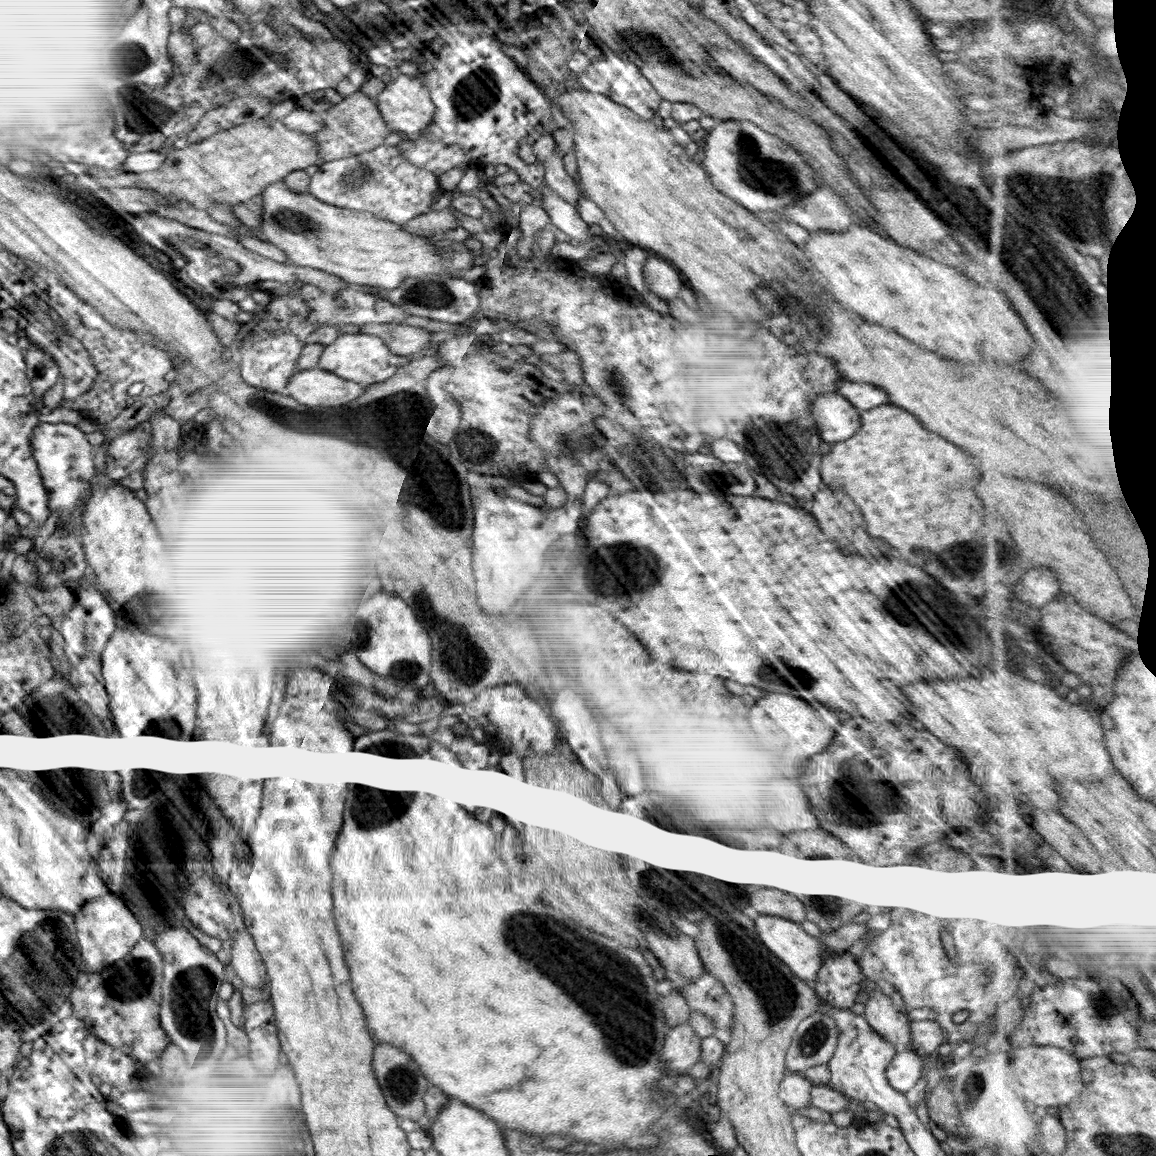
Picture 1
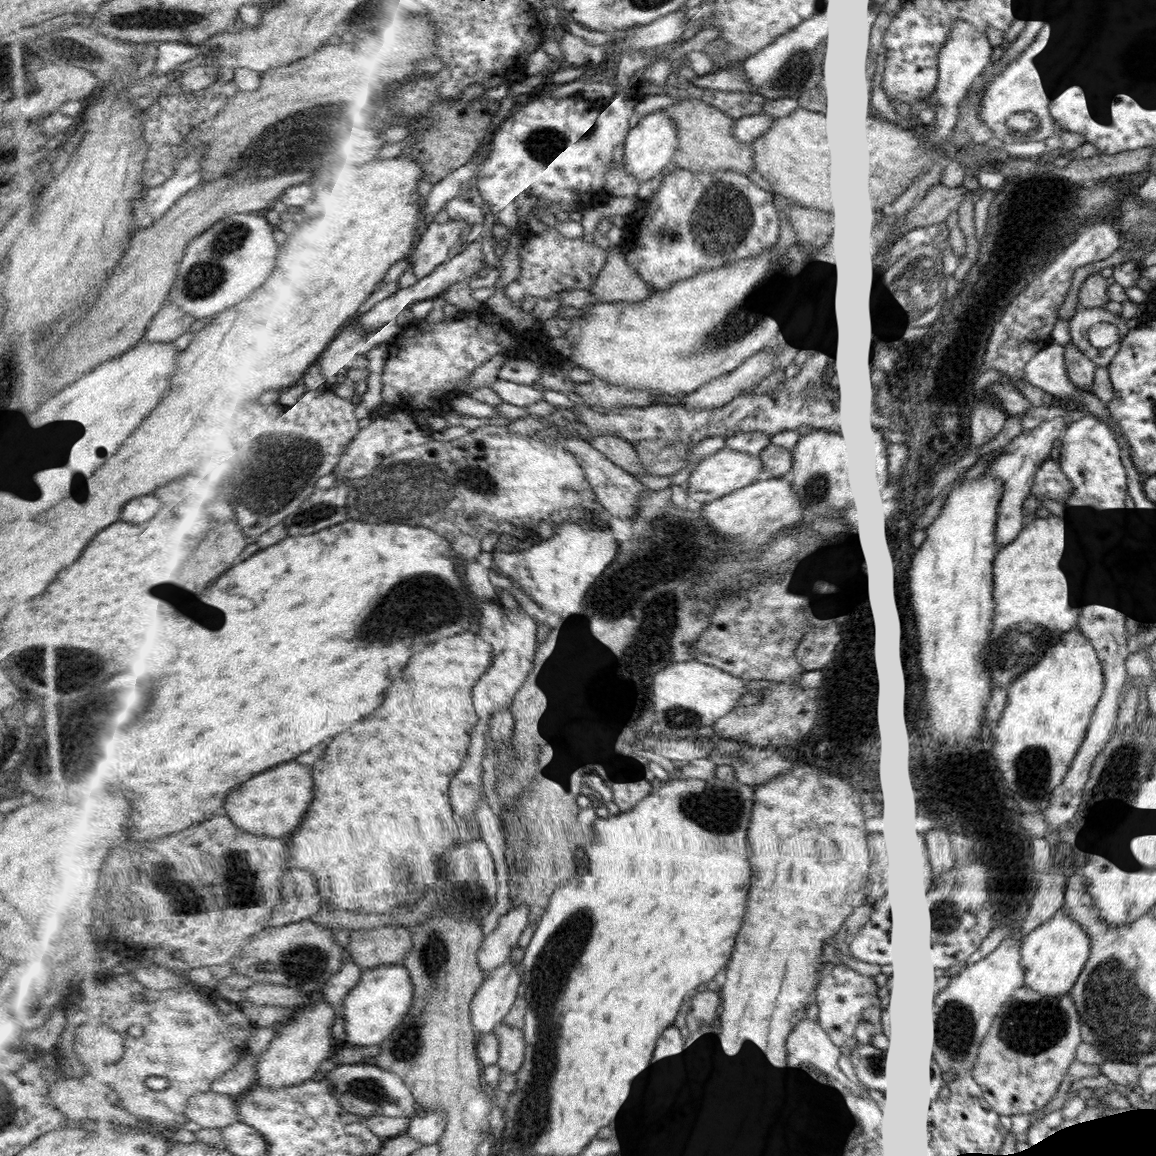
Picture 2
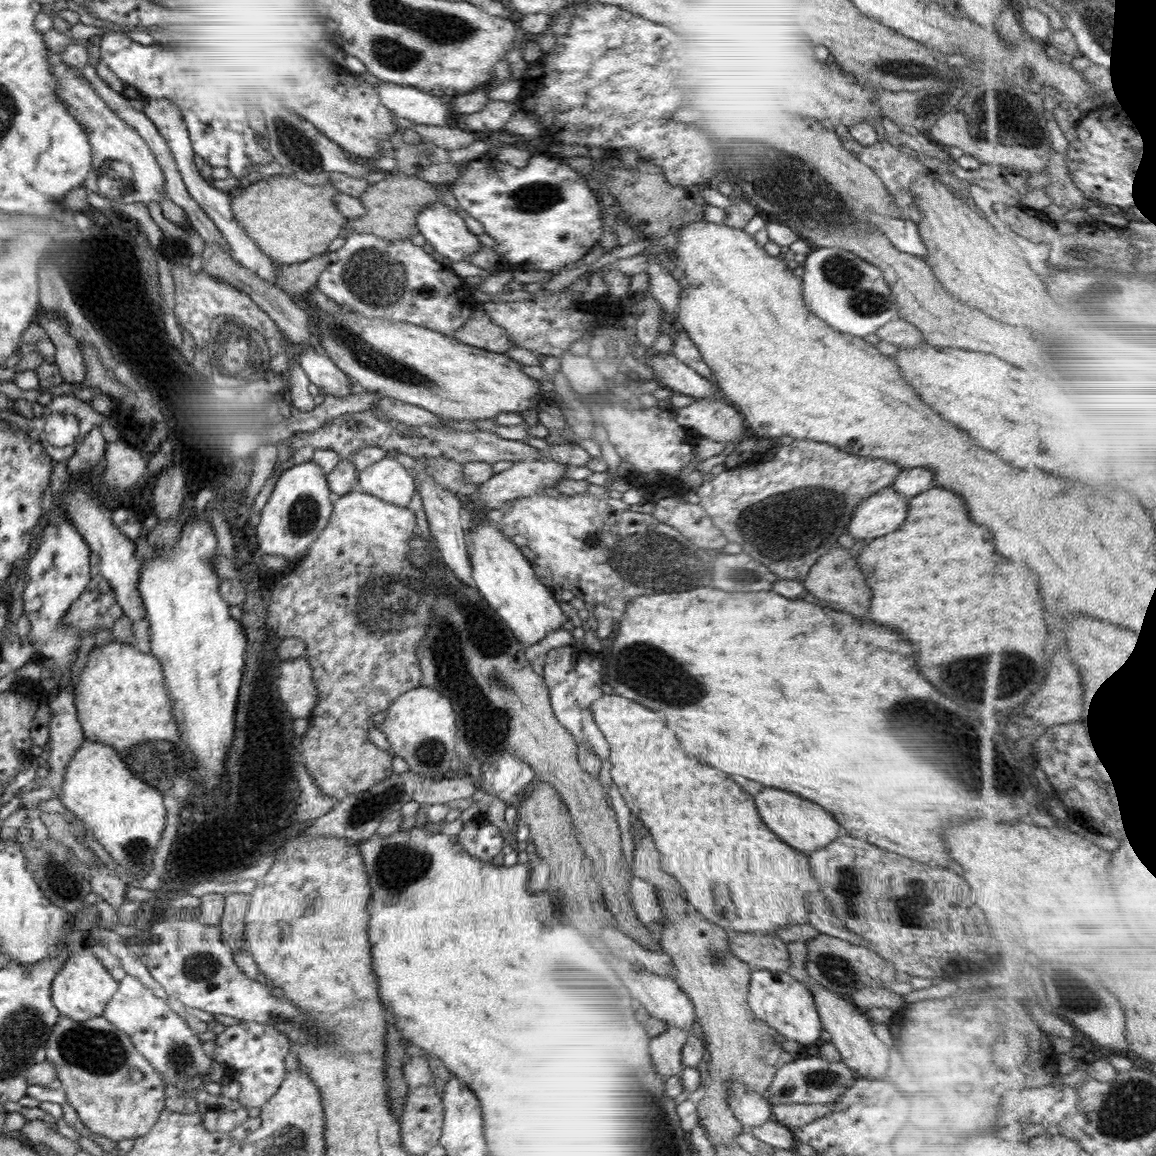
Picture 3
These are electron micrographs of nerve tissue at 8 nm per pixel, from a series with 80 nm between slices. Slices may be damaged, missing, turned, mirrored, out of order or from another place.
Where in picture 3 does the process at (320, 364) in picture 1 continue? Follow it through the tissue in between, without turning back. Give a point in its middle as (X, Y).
(386, 479)

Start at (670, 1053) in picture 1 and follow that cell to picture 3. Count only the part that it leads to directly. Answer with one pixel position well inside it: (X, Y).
(663, 1050)

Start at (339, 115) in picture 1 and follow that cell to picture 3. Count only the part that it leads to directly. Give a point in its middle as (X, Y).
(387, 205)

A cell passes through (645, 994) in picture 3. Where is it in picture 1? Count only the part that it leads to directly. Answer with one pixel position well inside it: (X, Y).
(709, 998)

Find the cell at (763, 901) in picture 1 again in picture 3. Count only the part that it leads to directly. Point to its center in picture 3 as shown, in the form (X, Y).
(768, 952)

